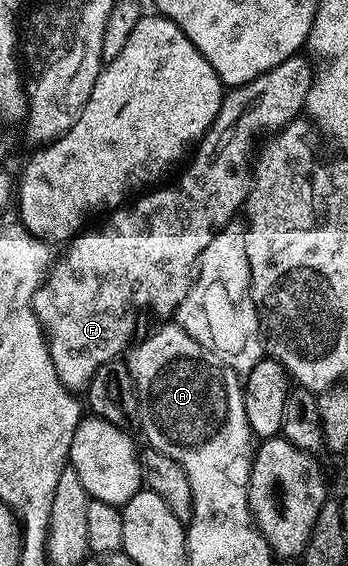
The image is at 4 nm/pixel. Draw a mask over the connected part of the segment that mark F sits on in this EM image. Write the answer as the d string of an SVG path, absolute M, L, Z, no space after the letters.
M302 58L285 59L271 71L257 75L251 83L227 90L222 96L214 124L197 140L192 151L194 160L179 177L178 187L159 186L154 189L159 191L151 190L146 193L151 195L143 194L138 197L143 199L135 198L129 205L111 210L105 216L107 219L103 227L95 231L86 229L75 235L65 244L66 252L53 260L34 295L34 315L46 336L52 365L69 391L78 393L89 387L92 377L102 366L119 358L123 354L121 351L125 352L135 342L134 330L138 327L141 311L151 311L156 318L162 319L158 321L166 321L169 315L171 318L177 312L184 297L188 297L204 249L208 249L219 231L231 226L230 218L243 210L250 196L252 156L256 151L254 142L261 135L269 136L281 131L303 114L308 89L314 83L315 68L310 67L309 58Z

